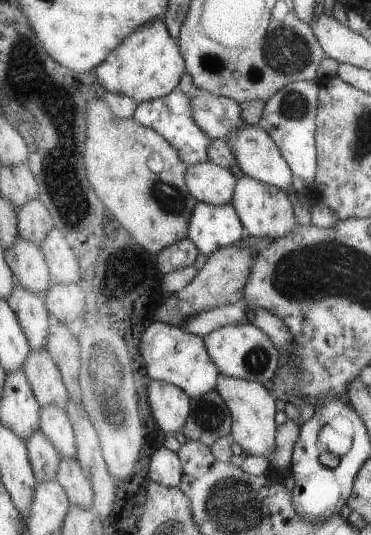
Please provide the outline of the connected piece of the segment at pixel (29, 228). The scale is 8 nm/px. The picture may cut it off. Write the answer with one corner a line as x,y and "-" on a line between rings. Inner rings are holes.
39,198
31,199
26,205
22,205
17,214
20,236
26,241
41,245
42,241
46,241
48,233
54,229
54,218
50,215
46,203
42,203

